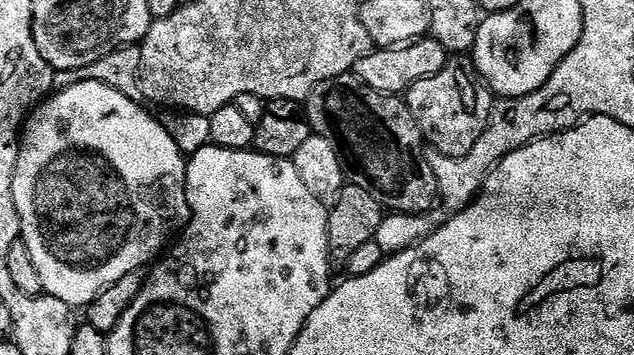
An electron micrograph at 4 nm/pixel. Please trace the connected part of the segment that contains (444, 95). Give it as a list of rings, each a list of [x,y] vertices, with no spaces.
[[[452,58],[434,78],[426,78],[406,93],[406,103],[418,130],[424,136],[429,149],[450,158],[462,158],[474,150],[474,142],[482,138],[488,120],[492,116],[493,93],[480,79],[473,61],[468,58]]]

